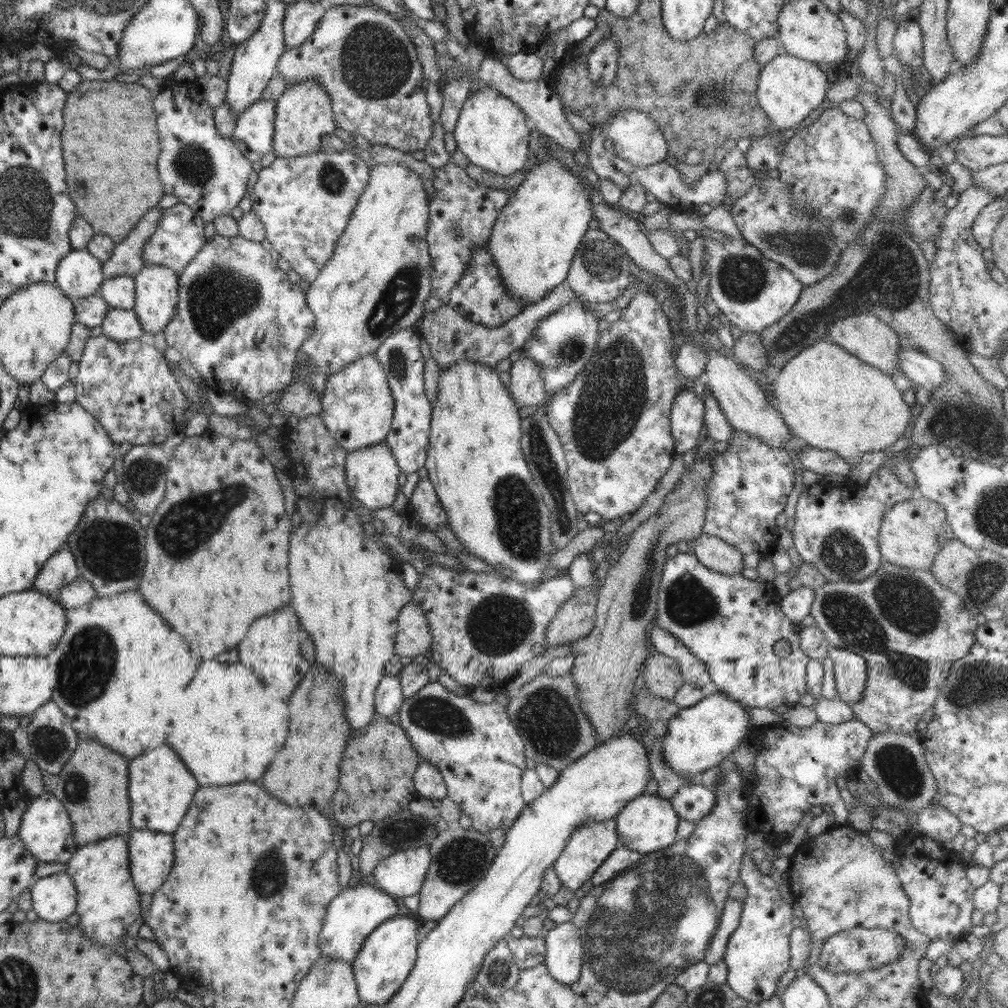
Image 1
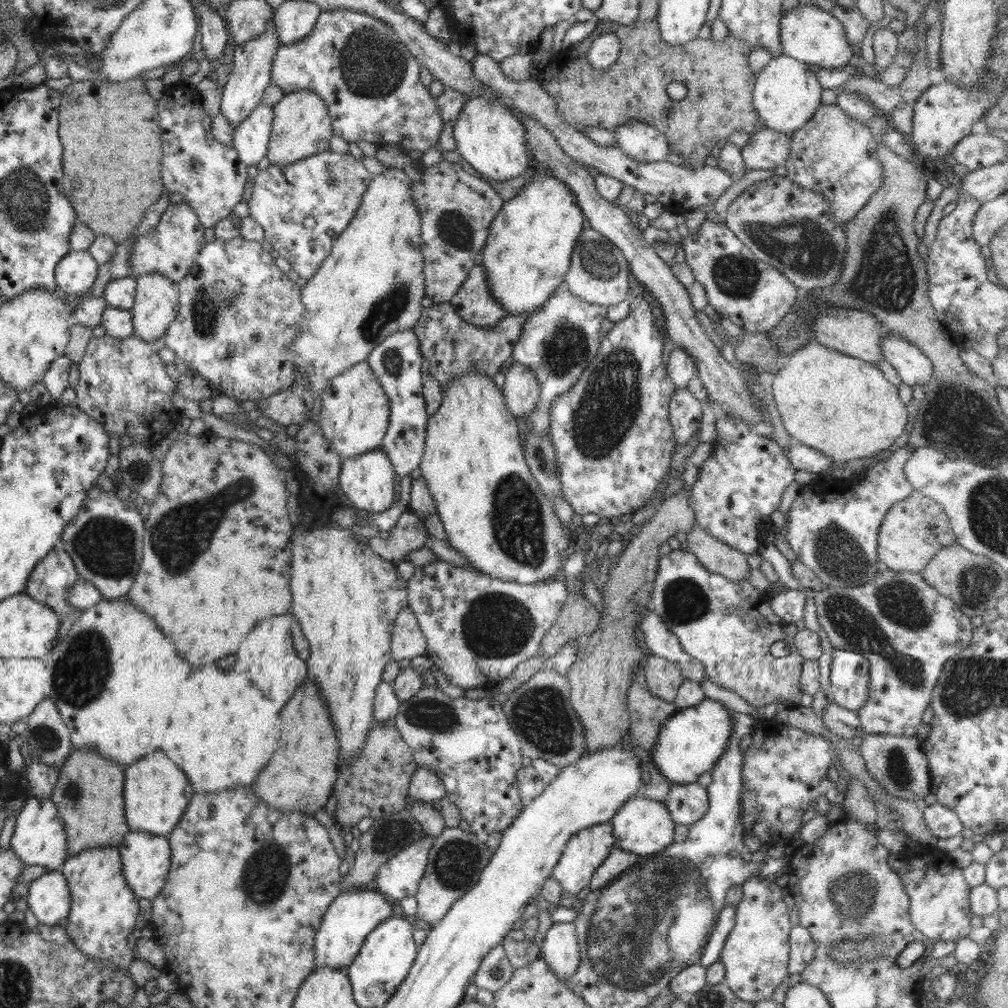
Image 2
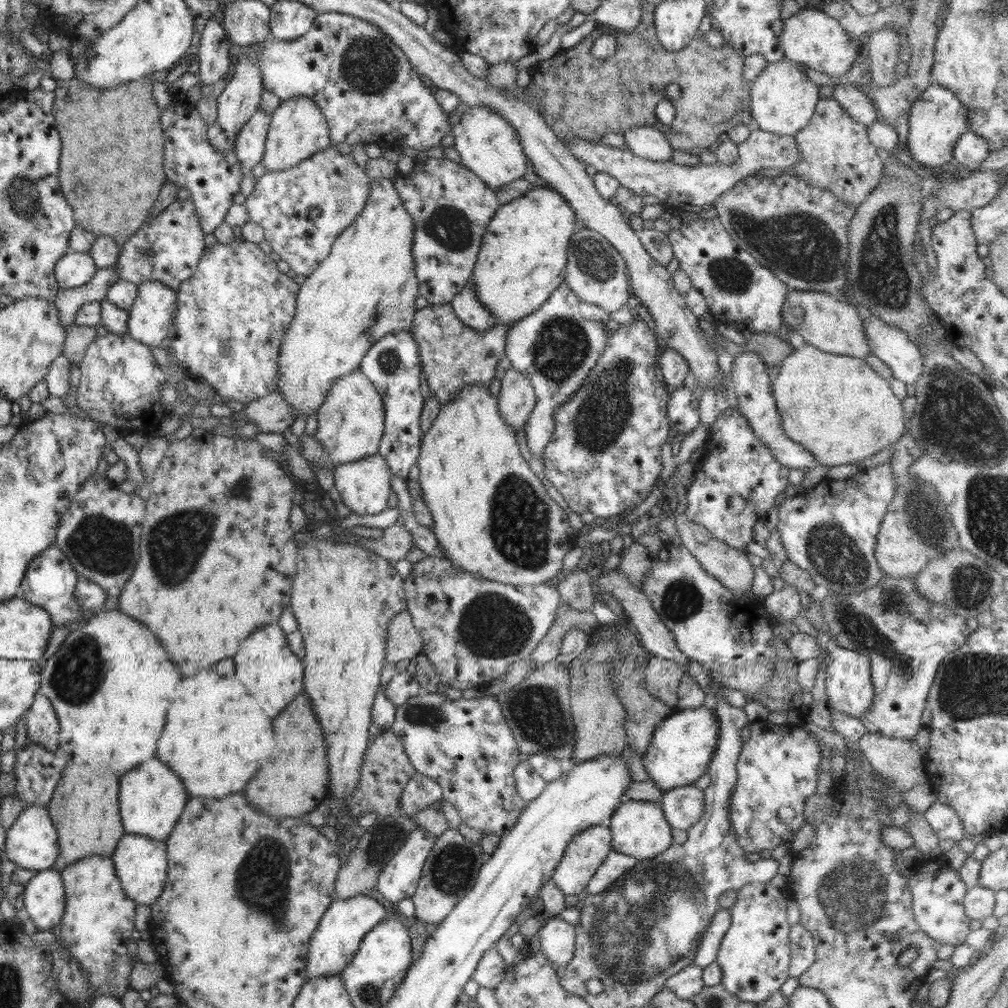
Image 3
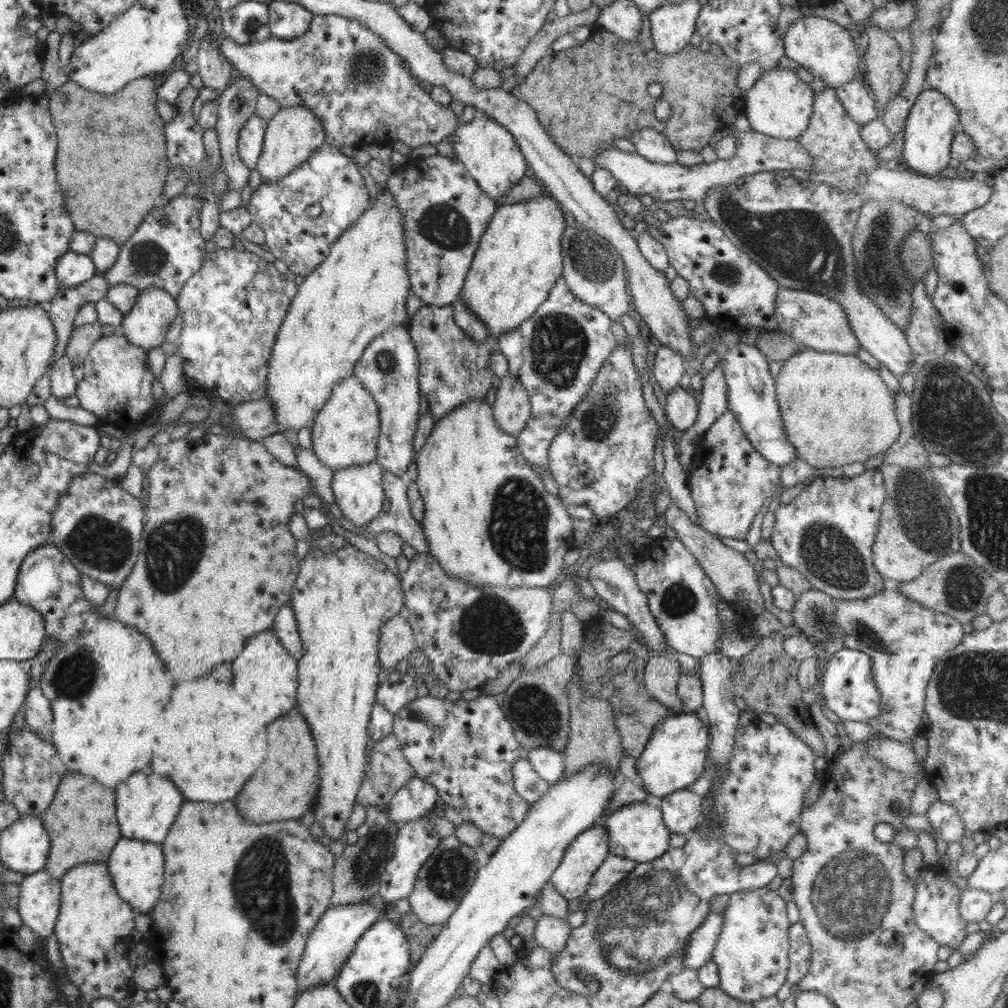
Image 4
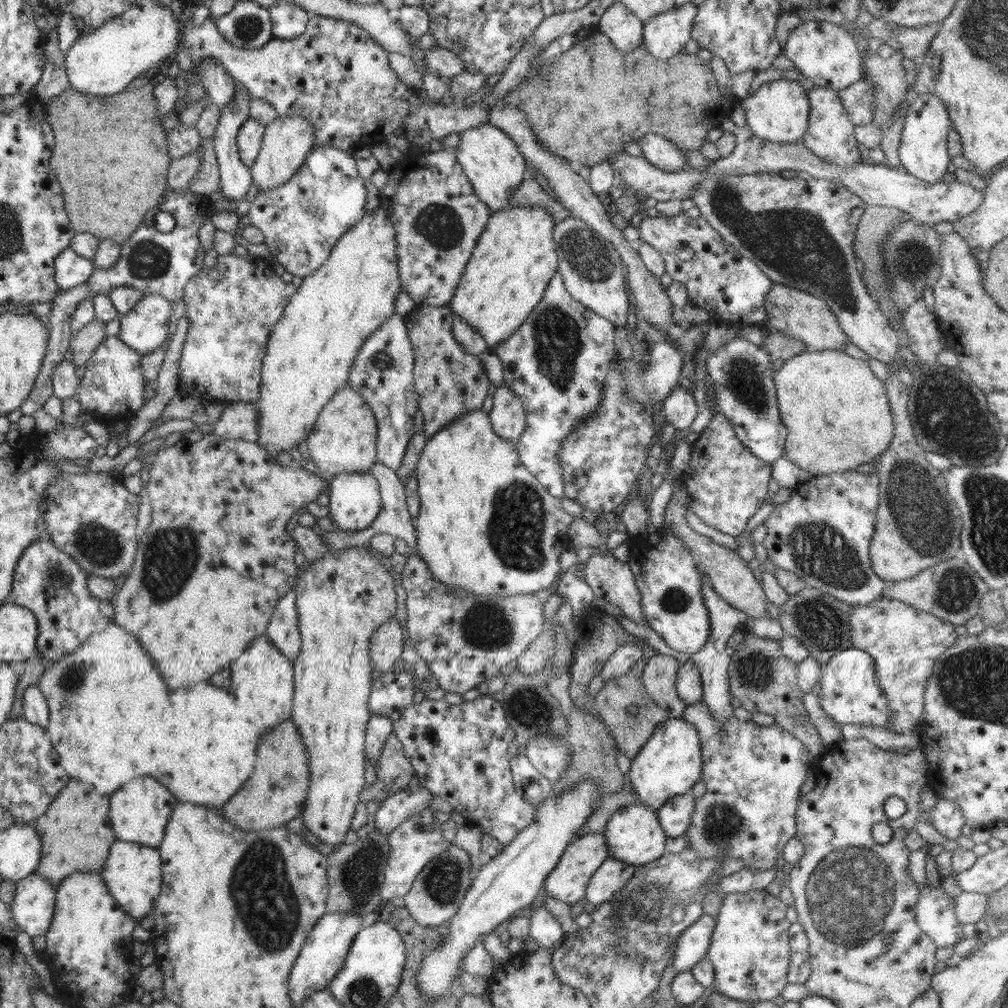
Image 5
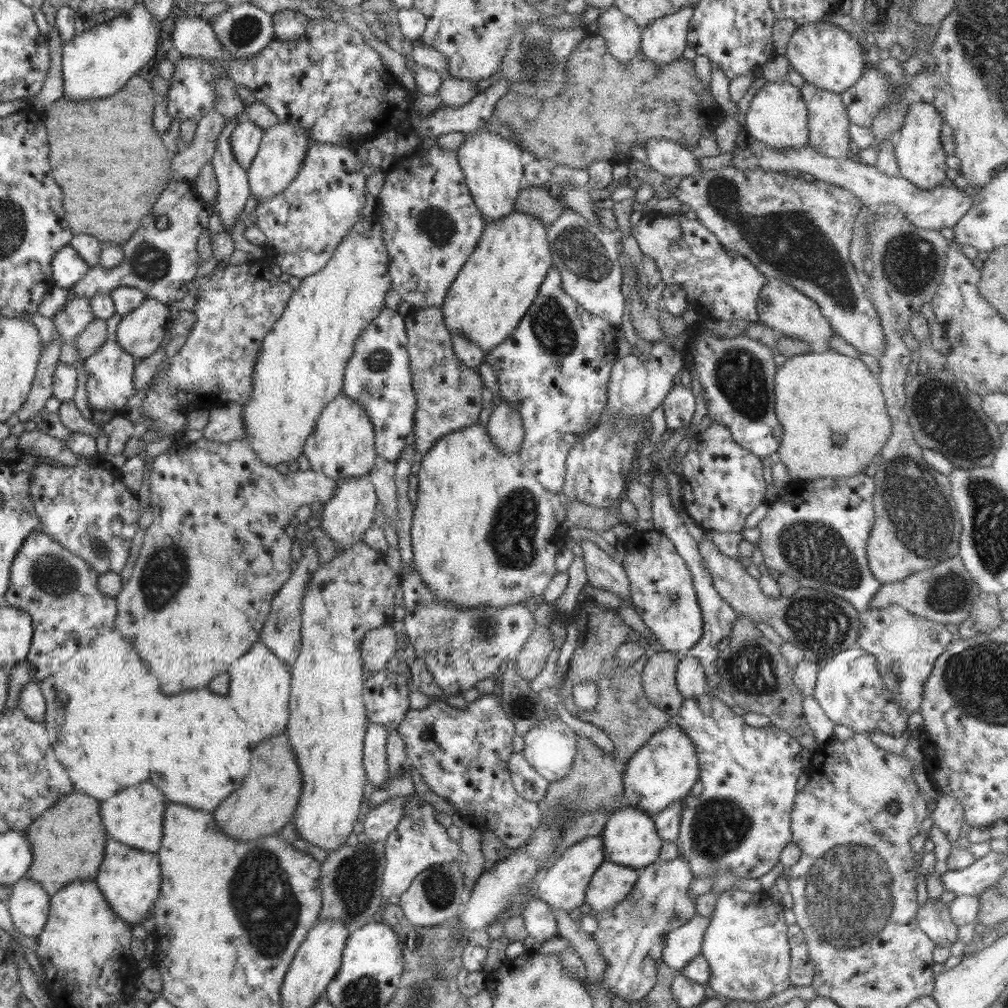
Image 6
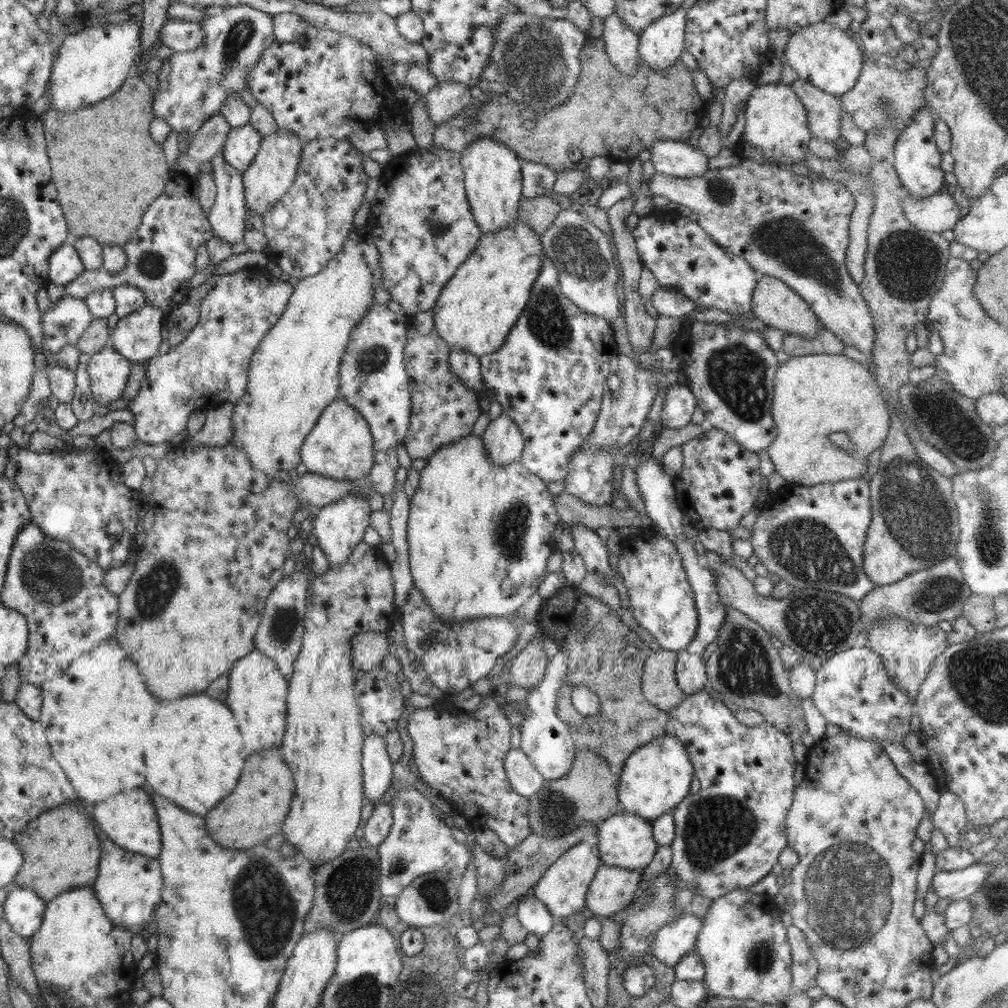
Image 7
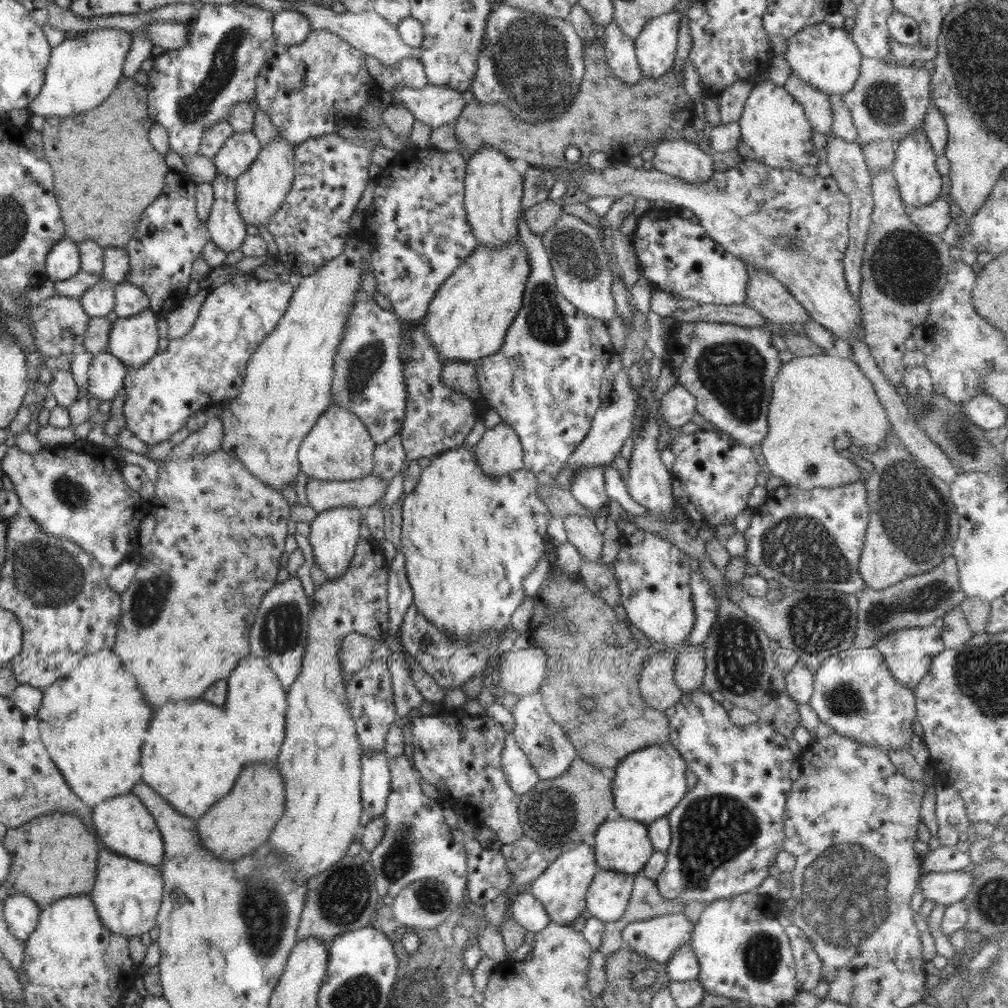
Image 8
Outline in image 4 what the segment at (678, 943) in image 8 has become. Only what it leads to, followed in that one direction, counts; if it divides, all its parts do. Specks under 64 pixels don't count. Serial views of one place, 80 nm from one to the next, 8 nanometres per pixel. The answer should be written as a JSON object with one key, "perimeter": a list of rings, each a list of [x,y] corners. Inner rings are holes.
{"perimeter":[[[713,913],[706,915],[705,921],[694,932],[690,933],[685,950],[683,966],[700,968],[712,958],[720,931],[724,926],[724,915]]]}

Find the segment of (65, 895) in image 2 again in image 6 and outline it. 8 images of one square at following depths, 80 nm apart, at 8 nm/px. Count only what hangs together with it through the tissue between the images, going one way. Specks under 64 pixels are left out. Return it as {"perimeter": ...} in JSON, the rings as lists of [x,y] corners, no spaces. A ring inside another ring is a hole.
{"perimeter":[[[18,880],[12,885],[12,893],[6,901],[14,926],[24,936],[38,936],[50,912],[51,897],[36,881]]]}

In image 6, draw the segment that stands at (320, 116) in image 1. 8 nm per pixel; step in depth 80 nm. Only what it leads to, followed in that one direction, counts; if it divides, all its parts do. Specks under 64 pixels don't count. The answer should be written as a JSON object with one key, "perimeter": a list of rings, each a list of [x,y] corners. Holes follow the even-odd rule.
{"perimeter":[[[278,122],[278,125],[268,128],[261,139],[260,149],[252,165],[247,168],[250,193],[258,201],[268,200],[274,195],[290,187],[299,168],[306,158],[311,140],[306,130],[296,127],[290,122]]]}

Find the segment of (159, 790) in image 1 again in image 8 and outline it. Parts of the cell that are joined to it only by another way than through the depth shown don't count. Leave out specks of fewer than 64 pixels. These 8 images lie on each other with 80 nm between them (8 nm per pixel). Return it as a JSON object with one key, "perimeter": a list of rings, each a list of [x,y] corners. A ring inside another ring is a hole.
{"perimeter":[[[130,792],[103,800],[92,809],[92,818],[91,829],[99,844],[101,842],[112,852],[146,864],[160,866],[163,863],[165,848],[162,835],[154,817],[136,795]]]}

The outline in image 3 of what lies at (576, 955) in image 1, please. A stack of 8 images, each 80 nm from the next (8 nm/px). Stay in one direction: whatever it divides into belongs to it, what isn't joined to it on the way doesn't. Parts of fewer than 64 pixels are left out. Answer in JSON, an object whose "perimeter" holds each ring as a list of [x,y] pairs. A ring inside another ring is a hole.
{"perimeter":[[[560,917],[545,920],[537,932],[541,951],[556,968],[565,967],[574,956],[575,926]]]}

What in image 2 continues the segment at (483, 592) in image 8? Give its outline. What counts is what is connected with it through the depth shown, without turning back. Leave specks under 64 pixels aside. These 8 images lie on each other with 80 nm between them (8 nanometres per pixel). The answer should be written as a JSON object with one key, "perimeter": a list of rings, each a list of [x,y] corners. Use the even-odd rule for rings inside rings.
{"perimeter":[[[465,372],[460,376],[455,376],[442,389],[442,402],[438,410],[427,420],[427,435],[425,438],[425,449],[422,455],[422,462],[419,468],[422,471],[420,478],[425,480],[432,500],[434,501],[437,515],[442,521],[442,526],[446,531],[447,543],[463,554],[473,569],[482,574],[498,577],[498,580],[506,580],[520,584],[536,584],[542,581],[551,580],[554,574],[563,566],[563,554],[566,552],[572,537],[569,536],[565,526],[559,521],[554,512],[554,507],[547,496],[542,492],[536,479],[532,476],[527,465],[524,451],[520,445],[518,436],[518,424],[515,416],[508,410],[504,401],[502,390],[499,390],[492,377],[485,376],[479,372]]]}

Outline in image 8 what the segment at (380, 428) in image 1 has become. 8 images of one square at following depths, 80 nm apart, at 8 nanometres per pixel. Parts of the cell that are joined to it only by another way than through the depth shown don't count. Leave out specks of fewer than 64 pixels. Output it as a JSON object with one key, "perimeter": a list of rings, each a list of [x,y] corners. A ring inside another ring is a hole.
{"perimeter":[[[331,404],[304,437],[298,449],[300,470],[314,480],[356,480],[374,470],[375,442],[366,425],[353,412]]]}

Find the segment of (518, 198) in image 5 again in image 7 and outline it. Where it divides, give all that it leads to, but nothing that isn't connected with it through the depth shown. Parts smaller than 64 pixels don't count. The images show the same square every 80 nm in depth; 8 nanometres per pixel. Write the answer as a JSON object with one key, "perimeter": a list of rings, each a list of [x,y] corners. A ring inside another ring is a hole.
{"perimeter":[[[543,195],[532,199],[522,198],[518,209],[518,220],[541,234],[554,222],[562,210],[560,204]]]}

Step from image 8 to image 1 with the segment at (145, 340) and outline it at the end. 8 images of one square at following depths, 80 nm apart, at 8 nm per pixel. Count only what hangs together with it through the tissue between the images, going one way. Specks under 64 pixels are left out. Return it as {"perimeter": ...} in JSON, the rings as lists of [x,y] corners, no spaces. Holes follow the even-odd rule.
{"perimeter":[[[145,265],[134,276],[135,305],[145,337],[151,339],[162,333],[177,313],[179,299],[178,276],[162,265]]]}

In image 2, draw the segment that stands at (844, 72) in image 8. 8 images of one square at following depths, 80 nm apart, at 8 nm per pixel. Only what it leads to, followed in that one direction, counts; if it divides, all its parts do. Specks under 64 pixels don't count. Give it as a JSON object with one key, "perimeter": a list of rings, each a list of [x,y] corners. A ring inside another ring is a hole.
{"perimeter":[[[814,2],[799,4],[781,16],[783,54],[828,70],[845,69],[857,63],[857,50],[847,39],[842,23]]]}

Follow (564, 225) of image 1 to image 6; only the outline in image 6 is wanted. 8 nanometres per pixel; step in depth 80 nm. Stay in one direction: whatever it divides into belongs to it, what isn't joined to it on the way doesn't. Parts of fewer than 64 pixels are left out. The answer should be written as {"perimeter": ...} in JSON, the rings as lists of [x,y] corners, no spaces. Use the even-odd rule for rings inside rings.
{"perimeter":[[[513,211],[500,220],[486,222],[477,248],[456,275],[446,293],[445,301],[440,306],[443,321],[451,332],[451,336],[452,332],[462,332],[485,353],[490,353],[494,347],[514,332],[520,319],[536,300],[538,289],[550,268],[554,268],[554,261],[552,261],[547,241],[547,228],[543,226],[541,220],[537,219],[537,216]]]}

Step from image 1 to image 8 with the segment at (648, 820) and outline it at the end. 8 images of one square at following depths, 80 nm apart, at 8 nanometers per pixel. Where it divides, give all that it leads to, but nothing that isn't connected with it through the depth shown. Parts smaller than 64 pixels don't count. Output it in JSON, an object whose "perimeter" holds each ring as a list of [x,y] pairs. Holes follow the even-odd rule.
{"perimeter":[[[620,816],[614,820],[606,819],[595,832],[596,864],[602,870],[614,870],[615,872],[625,872],[628,875],[636,875],[648,862],[653,849],[647,825]]]}

